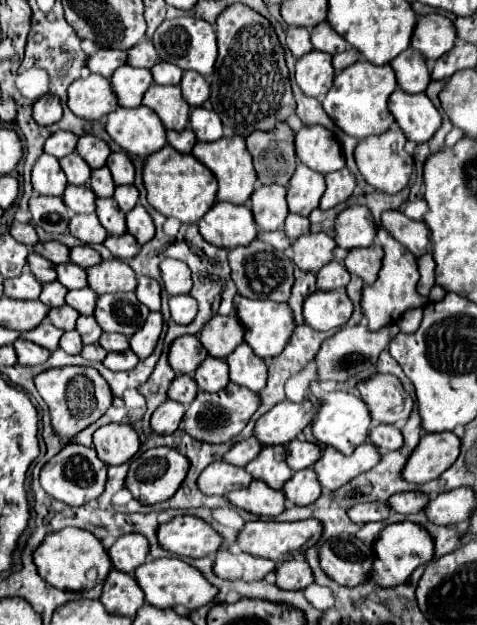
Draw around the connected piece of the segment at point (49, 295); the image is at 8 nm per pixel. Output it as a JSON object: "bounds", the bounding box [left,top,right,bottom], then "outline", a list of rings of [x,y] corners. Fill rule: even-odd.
{"bounds":[40,281,68,307],"outline":[[[50,281],[50,283],[42,283],[42,293],[40,293],[40,301],[48,307],[60,307],[64,305],[64,295],[68,293],[68,289],[58,283],[58,281]]]}

